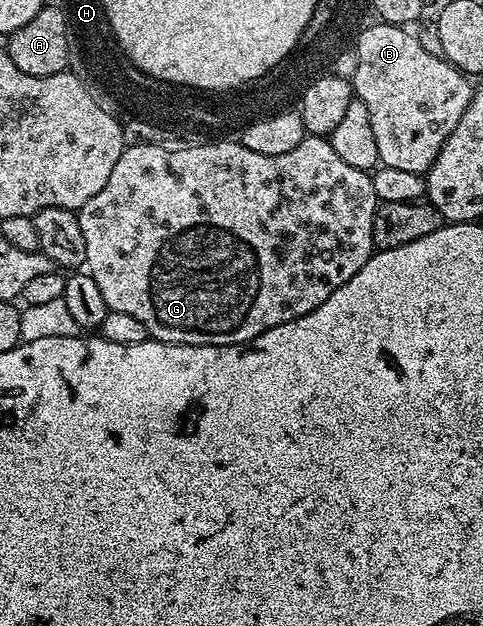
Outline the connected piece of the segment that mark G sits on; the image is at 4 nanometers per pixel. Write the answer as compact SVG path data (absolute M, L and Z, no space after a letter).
M308 135L298 145L294 145L294 149L288 149L286 153L278 153L277 155L254 153L254 149L246 149L246 145L242 145L238 141L232 141L232 143L196 143L193 147L176 147L173 151L168 147L159 147L158 144L152 143L156 141L146 142L150 143L136 143L133 147L132 144L125 146L122 157L118 157L118 165L114 165L106 185L102 185L102 190L94 193L94 197L90 197L90 201L86 201L86 205L80 207L78 214L80 216L80 224L82 225L82 238L86 240L86 271L92 275L95 284L98 285L99 292L102 293L108 310L126 313L137 321L142 321L142 325L146 325L148 334L153 340L162 343L185 343L195 347L235 347L237 345L247 345L262 333L266 333L266 329L274 329L274 325L282 325L286 321L294 321L298 317L318 309L318 305L322 305L322 301L326 301L326 297L330 297L330 293L334 293L334 289L346 285L346 281L350 281L350 277L354 277L354 273L358 273L358 269L362 269L362 265L366 265L366 261L374 253L372 222L374 221L373 214L378 206L378 198L376 199L376 187L372 184L371 178L373 176L362 169L354 169L354 165L349 165L348 162L342 161L342 157L338 157L338 153L334 153L332 144L327 138L319 135Z

